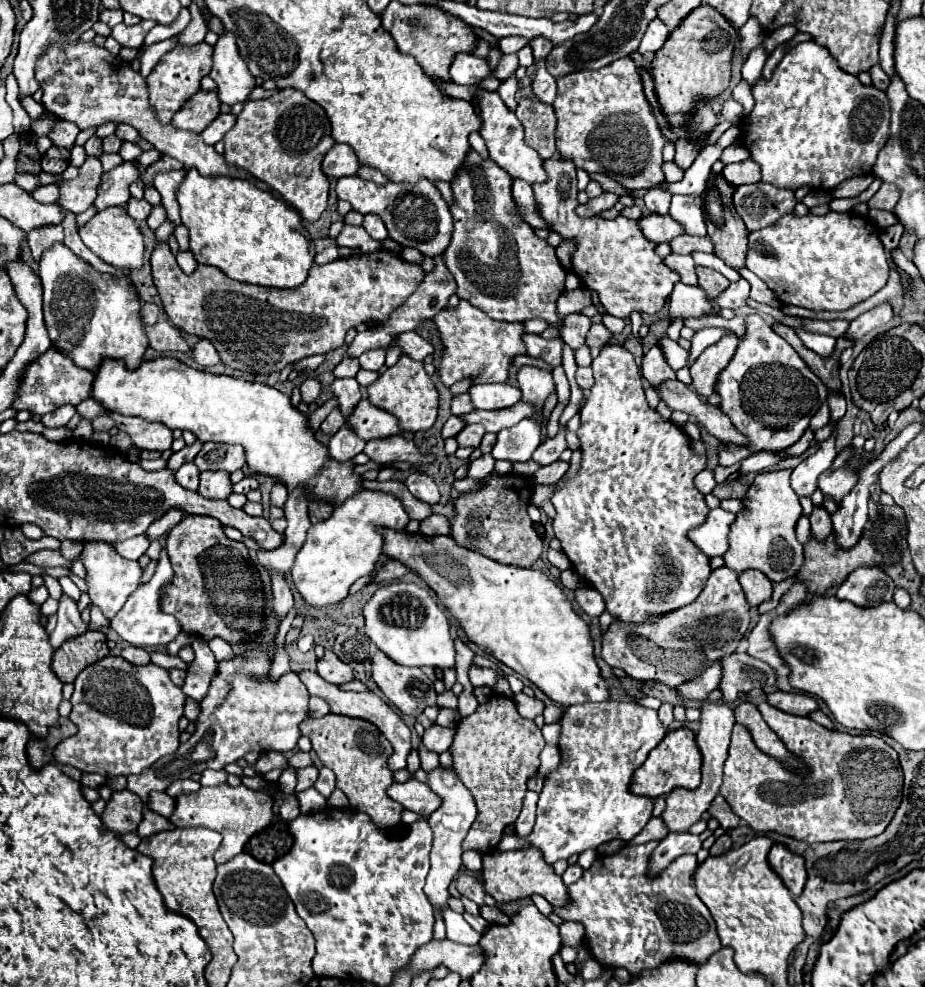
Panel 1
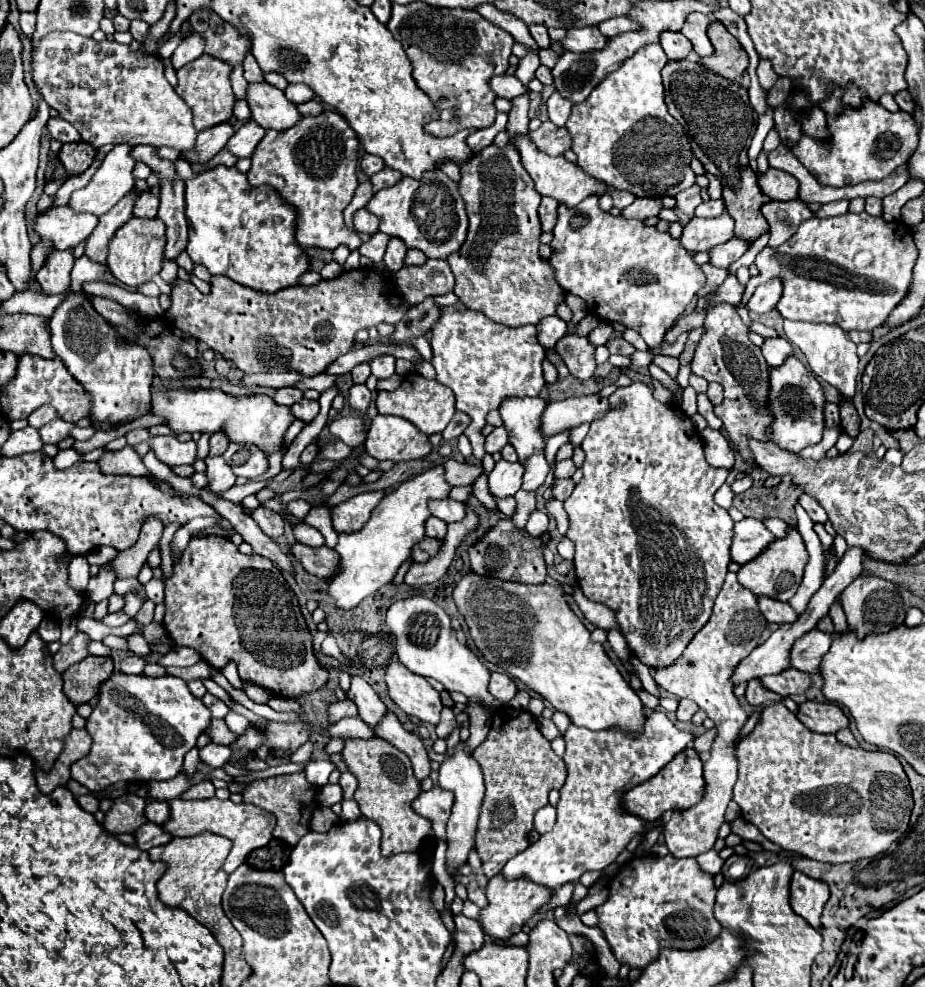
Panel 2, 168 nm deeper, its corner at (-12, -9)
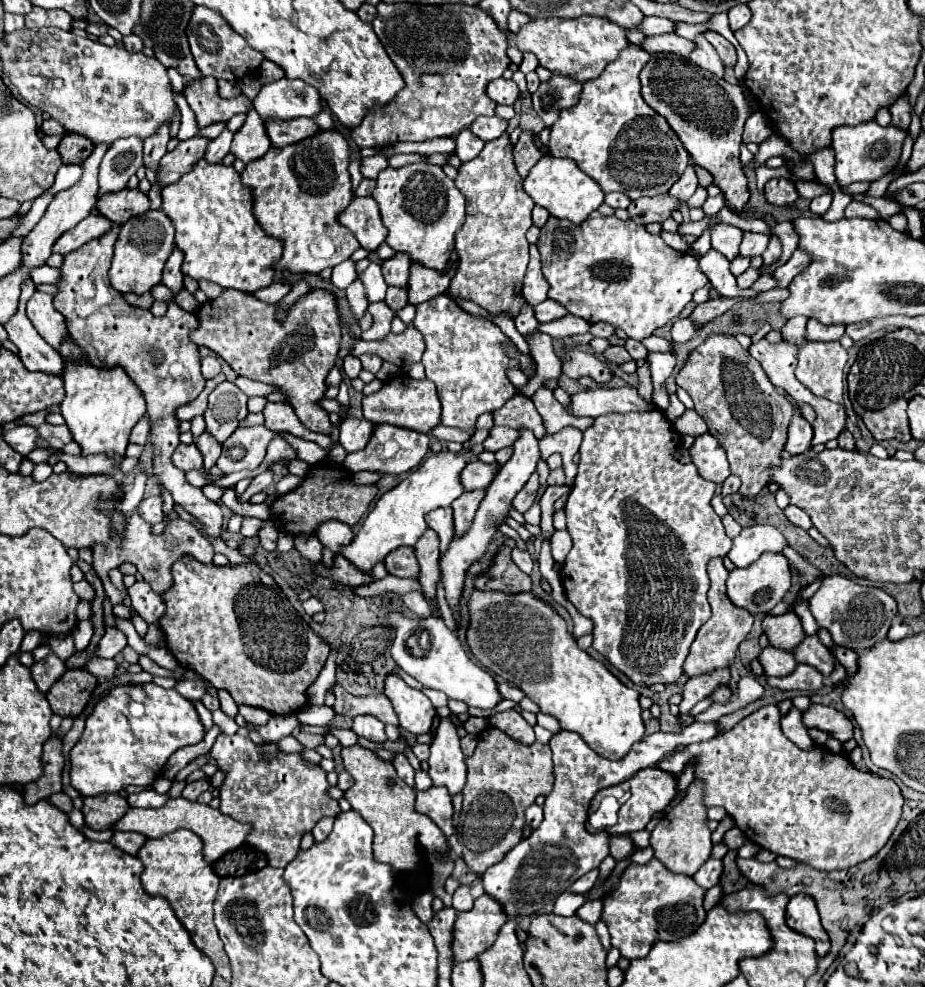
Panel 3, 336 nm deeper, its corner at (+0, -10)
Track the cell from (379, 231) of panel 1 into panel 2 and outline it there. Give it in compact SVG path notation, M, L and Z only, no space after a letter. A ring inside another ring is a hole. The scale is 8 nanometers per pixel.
M392 238L390 244L388 244L388 250L386 250L386 256L384 256L384 262L386 266L392 270L392 272L398 272L402 266L404 266L404 256L406 256L406 244L400 240L400 238Z

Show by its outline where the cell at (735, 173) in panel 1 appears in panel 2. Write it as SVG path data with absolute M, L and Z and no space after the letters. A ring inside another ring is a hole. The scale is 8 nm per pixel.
M770 168L766 174L758 176L762 192L772 200L796 200L798 198L798 180L784 170Z

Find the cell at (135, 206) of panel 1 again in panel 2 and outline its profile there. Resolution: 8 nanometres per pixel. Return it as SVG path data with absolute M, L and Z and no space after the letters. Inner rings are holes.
M144 192L144 194L140 194L136 198L134 216L138 216L138 218L156 218L158 204L160 204L160 198L158 196L154 196L152 192Z

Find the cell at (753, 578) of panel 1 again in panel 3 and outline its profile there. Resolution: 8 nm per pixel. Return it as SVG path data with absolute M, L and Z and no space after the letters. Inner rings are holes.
M788 611L788 613L782 613L782 615L766 613L764 621L762 621L762 629L768 635L770 645L782 647L786 651L796 647L802 641L802 635L804 635L800 617L794 611Z

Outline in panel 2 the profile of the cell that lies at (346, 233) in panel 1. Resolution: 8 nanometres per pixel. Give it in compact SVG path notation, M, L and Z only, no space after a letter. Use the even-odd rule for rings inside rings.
M324 110L320 116L304 116L290 130L268 130L252 156L248 180L252 186L270 184L296 210L296 242L304 250L336 250L340 244L358 250L362 244L358 232L348 232L344 224L344 208L358 188L358 158L356 132L338 112Z

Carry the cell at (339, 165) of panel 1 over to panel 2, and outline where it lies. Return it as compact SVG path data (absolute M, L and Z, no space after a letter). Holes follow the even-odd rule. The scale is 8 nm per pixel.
M366 154L366 156L362 158L360 166L362 166L362 170L366 172L366 176L372 176L372 174L380 172L382 168L386 168L386 164L384 164L378 156L372 156L372 154Z

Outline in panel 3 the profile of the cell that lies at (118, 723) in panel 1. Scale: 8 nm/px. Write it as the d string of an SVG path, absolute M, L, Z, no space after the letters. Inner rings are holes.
M156 683L116 687L96 703L82 737L70 751L72 787L88 797L118 793L126 785L150 785L176 749L194 745L202 737L204 727L194 703L178 691L162 689ZM130 709L144 709L144 715L134 717Z

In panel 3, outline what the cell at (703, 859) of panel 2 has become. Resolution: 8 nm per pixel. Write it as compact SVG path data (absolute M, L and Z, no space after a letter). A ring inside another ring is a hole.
M710 857L710 859L694 873L694 881L696 881L700 887L710 889L710 887L714 887L714 885L718 883L720 873L722 873L722 861Z

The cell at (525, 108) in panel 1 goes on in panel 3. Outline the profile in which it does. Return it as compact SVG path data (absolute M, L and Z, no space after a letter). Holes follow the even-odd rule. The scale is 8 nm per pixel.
M522 131L518 143L514 145L514 163L522 179L526 177L526 171L530 171L530 167L542 157L542 151L534 143L534 137L536 137L534 131Z

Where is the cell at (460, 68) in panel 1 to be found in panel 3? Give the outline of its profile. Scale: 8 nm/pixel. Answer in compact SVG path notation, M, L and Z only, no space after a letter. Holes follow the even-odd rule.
M494 79L490 85L488 85L488 95L492 101L500 103L500 105L514 105L516 97L518 97L518 87L512 79Z

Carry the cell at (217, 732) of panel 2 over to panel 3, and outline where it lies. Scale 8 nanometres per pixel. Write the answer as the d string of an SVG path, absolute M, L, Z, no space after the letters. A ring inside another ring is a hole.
M218 735L218 739L214 741L212 749L210 749L212 759L218 763L218 767L226 773L226 779L220 787L220 809L234 817L236 821L242 823L252 823L252 833L248 837L248 843L252 847L256 847L258 851L266 853L268 863L272 867L284 867L286 863L290 863L290 859L294 859L294 853L298 853L300 849L300 839L306 831L312 831L312 827L316 825L316 821L324 815L332 815L336 817L340 813L338 801L330 799L326 795L328 789L328 781L326 781L326 773L312 763L302 761L300 753L280 753L278 757L270 759L264 757L258 749L258 745L254 745L250 739L236 735Z

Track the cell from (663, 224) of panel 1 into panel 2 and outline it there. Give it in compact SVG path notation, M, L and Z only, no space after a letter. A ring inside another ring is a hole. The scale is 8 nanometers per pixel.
M720 214L718 218L692 218L684 226L684 234L680 244L692 252L710 250L718 244L724 244L734 238L734 220L728 214Z

